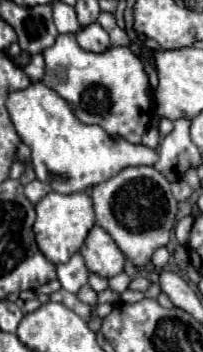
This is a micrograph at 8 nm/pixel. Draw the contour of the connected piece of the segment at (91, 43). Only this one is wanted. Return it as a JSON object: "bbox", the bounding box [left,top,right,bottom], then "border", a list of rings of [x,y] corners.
{"bbox":[77,23,111,53],"border":[[[91,23],[91,25],[81,27],[81,29],[77,31],[77,43],[79,43],[85,51],[93,51],[93,53],[105,51],[105,49],[111,45],[107,31],[105,31],[99,23]]]}

